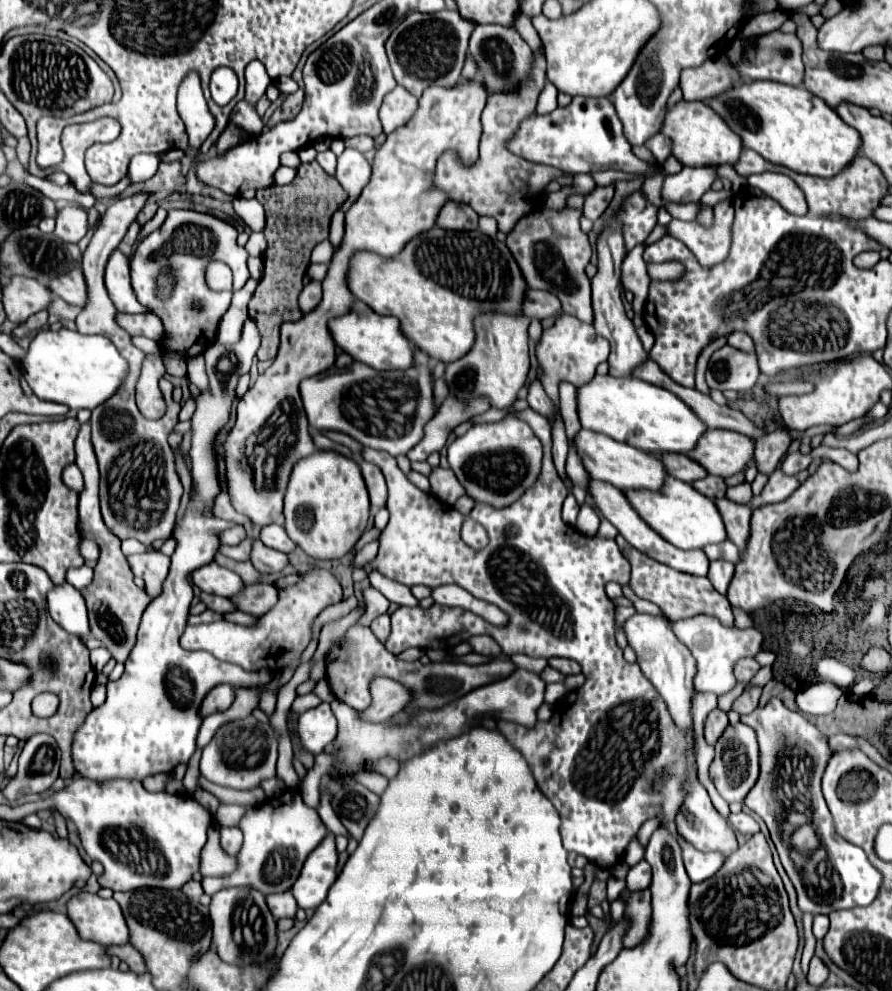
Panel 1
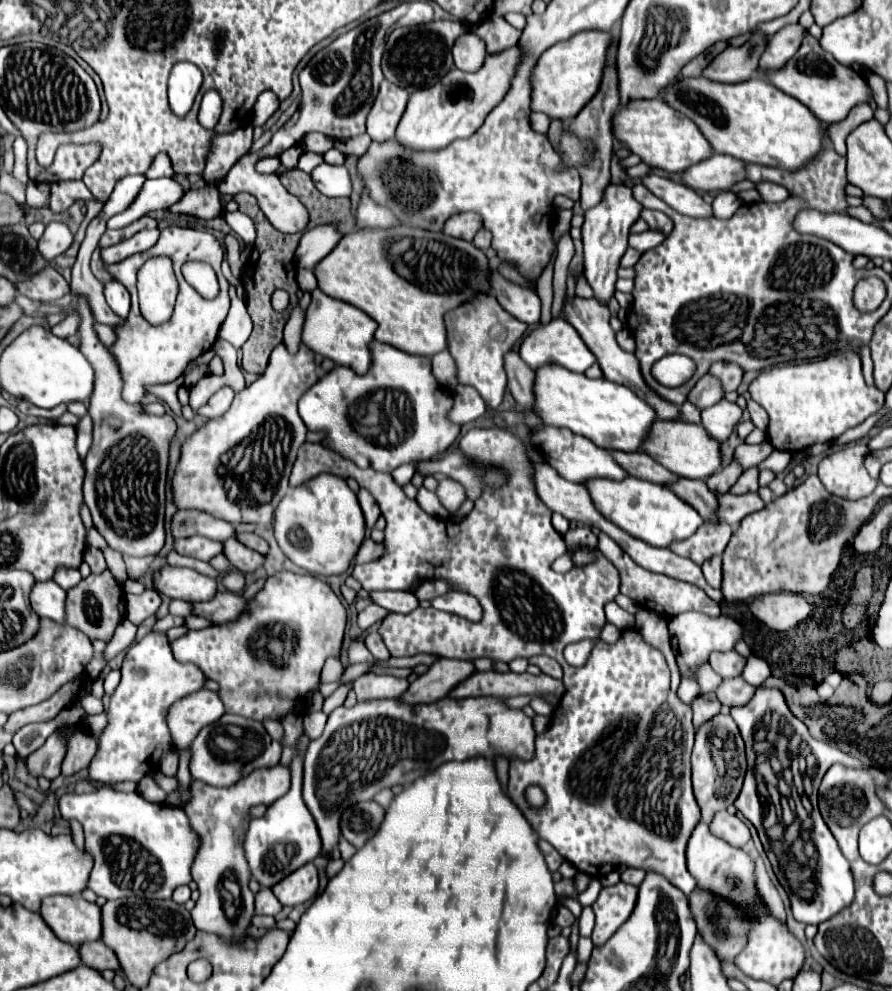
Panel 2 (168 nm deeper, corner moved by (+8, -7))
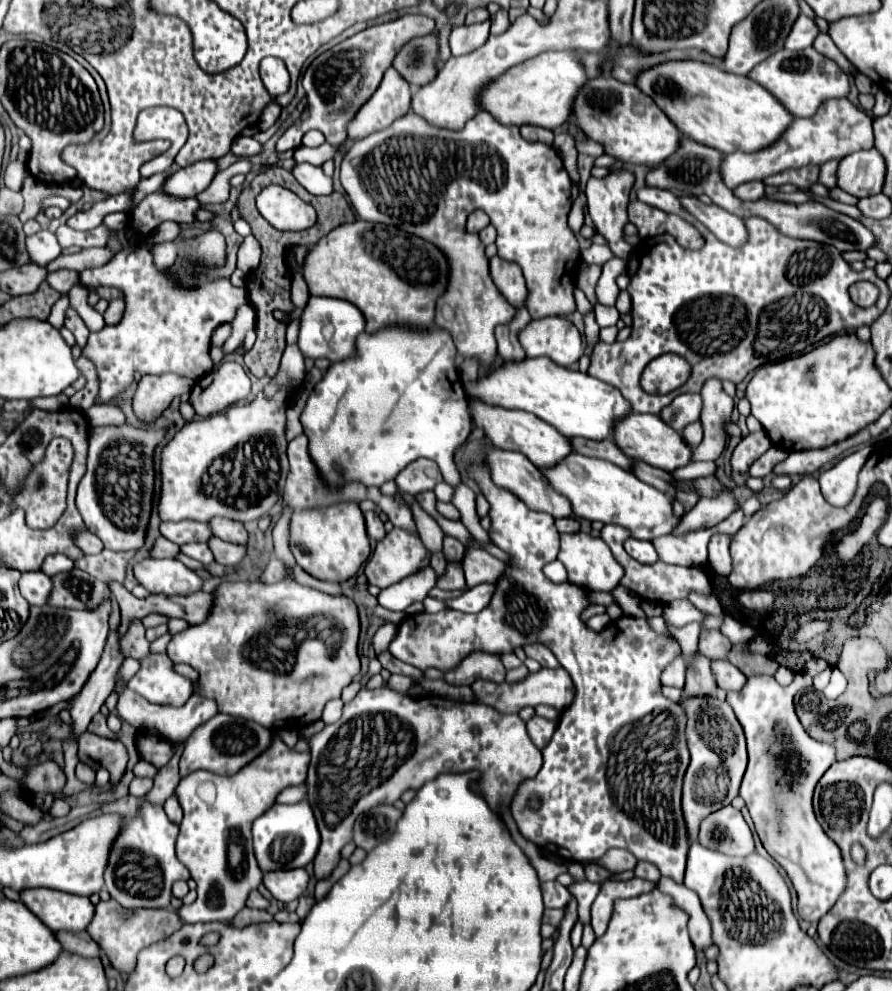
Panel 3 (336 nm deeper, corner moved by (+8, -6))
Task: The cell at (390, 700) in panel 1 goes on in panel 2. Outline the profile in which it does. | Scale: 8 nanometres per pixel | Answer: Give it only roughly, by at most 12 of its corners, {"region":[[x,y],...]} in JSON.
{"region":[[439,658],[399,696],[431,704],[475,672],[469,660]]}

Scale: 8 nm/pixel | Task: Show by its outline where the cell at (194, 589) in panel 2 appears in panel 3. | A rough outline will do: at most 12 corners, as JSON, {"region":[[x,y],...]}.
{"region":[[175,559],[133,565],[149,593],[191,595],[203,579]]}

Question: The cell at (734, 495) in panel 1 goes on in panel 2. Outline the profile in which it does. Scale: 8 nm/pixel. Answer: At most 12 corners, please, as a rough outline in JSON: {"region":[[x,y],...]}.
{"region":[[757,468],[745,470],[731,494],[757,492]]}

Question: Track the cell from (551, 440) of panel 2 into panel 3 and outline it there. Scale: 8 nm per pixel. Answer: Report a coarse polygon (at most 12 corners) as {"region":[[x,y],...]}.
{"region":[[469,401],[495,447],[537,467],[571,453],[567,437],[527,411]]}

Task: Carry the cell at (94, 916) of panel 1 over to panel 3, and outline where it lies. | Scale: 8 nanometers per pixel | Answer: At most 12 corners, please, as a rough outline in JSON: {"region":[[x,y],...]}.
{"region":[[41,887],[19,897],[51,931],[83,931],[87,897]]}

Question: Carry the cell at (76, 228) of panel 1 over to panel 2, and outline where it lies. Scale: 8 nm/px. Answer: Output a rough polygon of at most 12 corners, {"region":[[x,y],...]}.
{"region":[[49,222],[39,252],[51,262],[73,242],[65,222]]}

